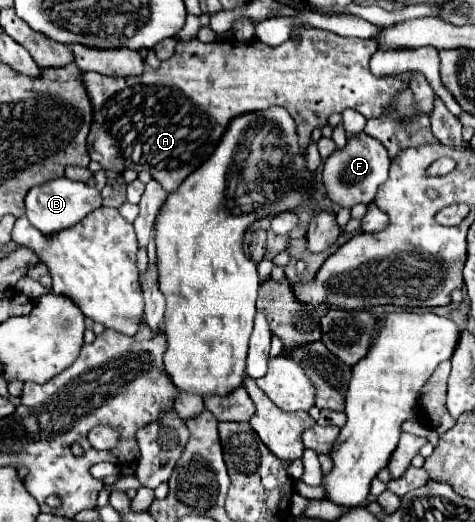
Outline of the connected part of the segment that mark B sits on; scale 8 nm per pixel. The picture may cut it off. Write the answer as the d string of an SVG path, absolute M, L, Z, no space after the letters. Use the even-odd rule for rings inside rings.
M58 178L40 186L34 186L26 196L26 216L34 228L38 228L42 234L52 234L64 228L70 228L84 220L92 210L102 206L100 190L94 186L88 186L84 182L74 182L68 178Z

